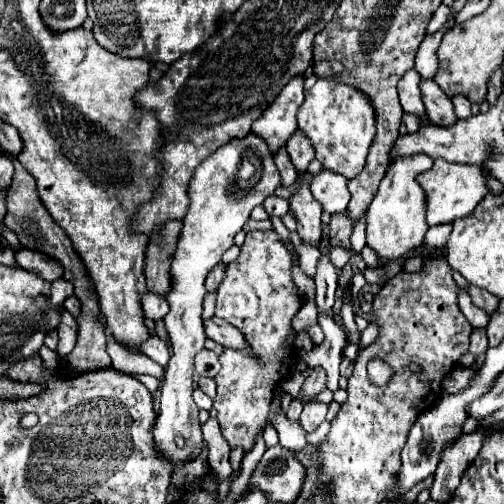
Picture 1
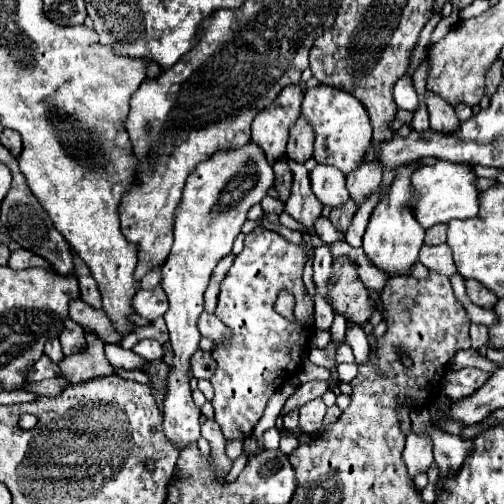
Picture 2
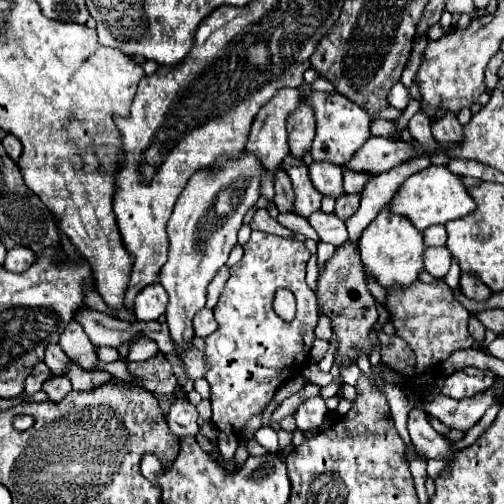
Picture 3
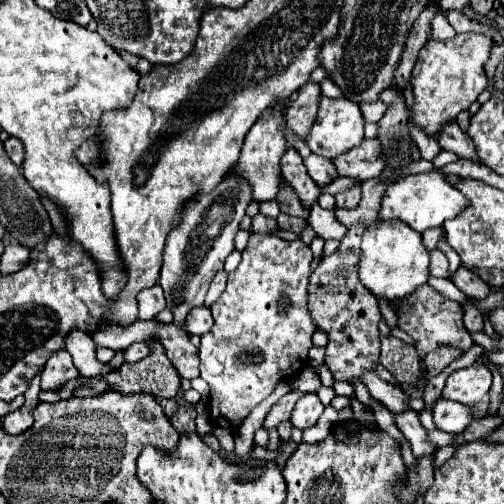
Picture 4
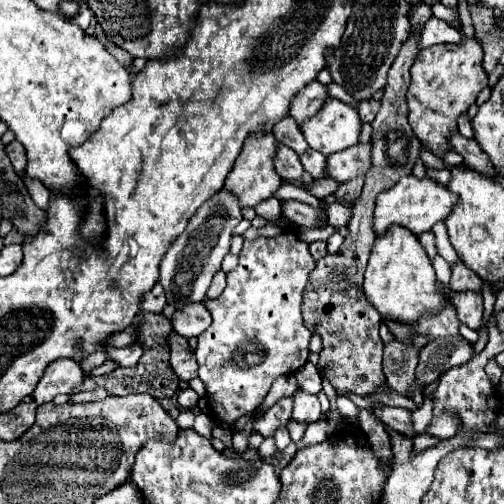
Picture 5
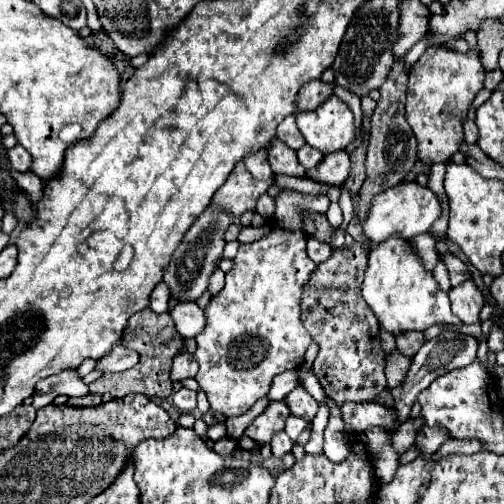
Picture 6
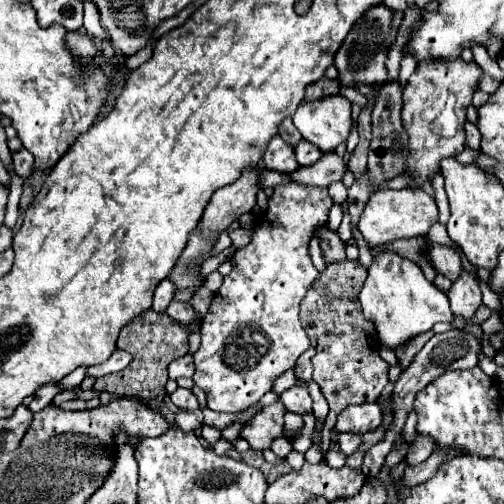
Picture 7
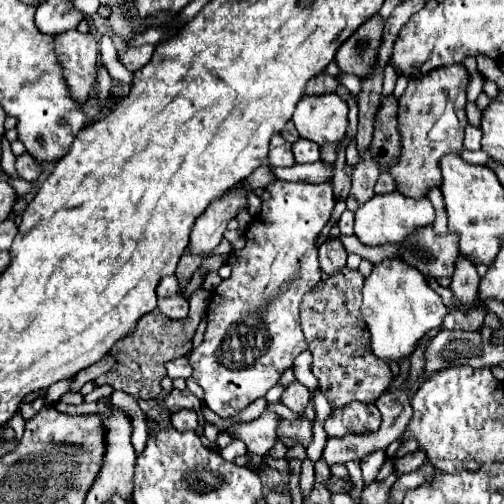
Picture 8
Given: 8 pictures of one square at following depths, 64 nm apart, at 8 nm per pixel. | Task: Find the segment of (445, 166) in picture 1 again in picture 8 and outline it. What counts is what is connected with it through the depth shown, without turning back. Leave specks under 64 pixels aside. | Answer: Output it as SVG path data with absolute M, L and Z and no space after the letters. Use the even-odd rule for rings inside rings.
M400 192L390 194L374 194L368 202L364 202L356 210L356 222L354 222L354 234L358 240L366 246L380 246L380 244L396 244L404 240L408 234L412 234L416 228L430 226L434 222L434 208L428 198L414 200L406 198Z

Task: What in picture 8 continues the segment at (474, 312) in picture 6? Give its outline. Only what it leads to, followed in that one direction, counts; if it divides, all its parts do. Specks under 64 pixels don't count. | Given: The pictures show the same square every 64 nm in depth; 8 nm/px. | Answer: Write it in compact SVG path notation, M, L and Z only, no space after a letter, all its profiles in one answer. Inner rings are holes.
M458 256L456 272L452 274L452 284L450 284L454 300L464 304L466 308L472 308L478 302L478 280L480 276L476 272L476 266L466 256Z

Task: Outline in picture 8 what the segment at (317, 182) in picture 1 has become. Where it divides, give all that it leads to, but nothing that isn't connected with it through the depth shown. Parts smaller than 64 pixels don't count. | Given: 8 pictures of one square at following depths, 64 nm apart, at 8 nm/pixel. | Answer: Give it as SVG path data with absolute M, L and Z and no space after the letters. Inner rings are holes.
M300 138L292 144L292 154L294 154L296 162L300 162L300 164L320 160L320 148L316 144L312 144L310 140L304 140L304 138Z

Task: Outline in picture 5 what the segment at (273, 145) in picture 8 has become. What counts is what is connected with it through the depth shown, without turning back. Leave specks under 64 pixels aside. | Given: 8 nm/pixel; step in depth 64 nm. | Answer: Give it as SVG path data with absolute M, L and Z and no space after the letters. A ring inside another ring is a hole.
M278 144L276 156L274 156L274 168L286 180L302 180L306 184L312 182L312 176L308 176L308 172L304 172L304 168L298 160L298 154L284 144Z

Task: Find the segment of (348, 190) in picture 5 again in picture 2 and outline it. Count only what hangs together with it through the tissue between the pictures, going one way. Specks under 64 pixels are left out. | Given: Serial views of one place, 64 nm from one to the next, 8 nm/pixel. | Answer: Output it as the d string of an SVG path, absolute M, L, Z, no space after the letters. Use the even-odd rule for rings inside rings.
M348 200L348 204L342 204L340 208L332 208L330 220L332 220L336 226L340 226L342 230L346 230L348 224L352 222L356 210L358 210L358 206L356 206L352 200Z

